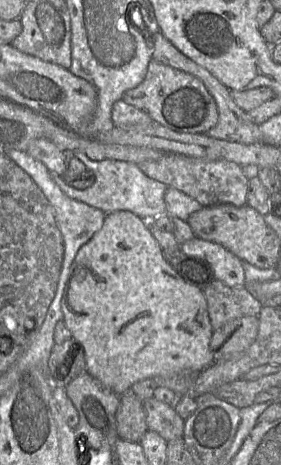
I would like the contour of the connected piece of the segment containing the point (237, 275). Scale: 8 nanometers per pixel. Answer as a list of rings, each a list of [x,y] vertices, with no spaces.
[[[195,236],[180,245],[182,252],[205,260],[212,268],[214,279],[231,287],[245,284],[242,261],[220,244]]]

